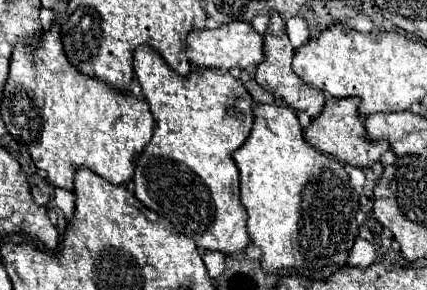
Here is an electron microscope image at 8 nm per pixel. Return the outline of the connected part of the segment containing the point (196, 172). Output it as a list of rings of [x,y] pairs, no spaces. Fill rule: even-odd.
[[[139,46],[135,50],[135,60],[133,60],[133,68],[135,68],[135,76],[143,88],[143,96],[147,98],[149,106],[151,106],[151,114],[153,114],[153,120],[155,120],[155,126],[153,126],[153,138],[151,142],[143,148],[143,152],[137,156],[135,160],[135,176],[133,176],[133,184],[135,184],[135,196],[153,212],[159,212],[161,216],[169,218],[171,224],[177,228],[177,232],[185,234],[187,238],[193,238],[195,244],[203,250],[217,250],[217,252],[223,252],[223,254],[235,254],[239,250],[243,250],[247,244],[249,244],[249,234],[247,234],[247,226],[245,226],[245,220],[247,220],[247,212],[239,200],[239,170],[231,158],[233,150],[237,150],[249,136],[251,132],[251,124],[253,124],[253,104],[251,104],[251,96],[249,92],[243,88],[243,84],[233,78],[227,70],[221,70],[221,68],[193,68],[191,74],[187,76],[179,76],[175,70],[171,70],[167,66],[167,62],[159,56],[159,52],[155,52],[151,46]]]

